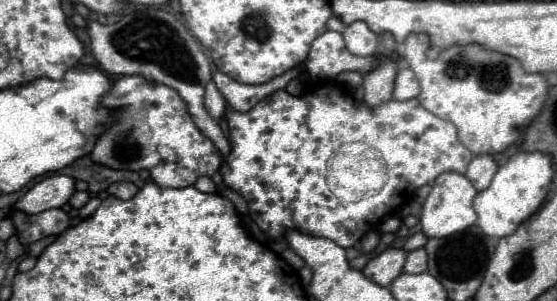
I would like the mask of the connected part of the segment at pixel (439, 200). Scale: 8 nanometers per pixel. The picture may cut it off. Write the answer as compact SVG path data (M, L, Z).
M442 173L436 183L432 185L432 191L428 195L428 199L422 205L422 215L420 215L420 225L422 225L422 233L426 237L450 237L452 233L460 233L468 227L472 227L476 223L476 211L472 207L476 197L476 189L472 187L472 183L460 175L460 173Z

